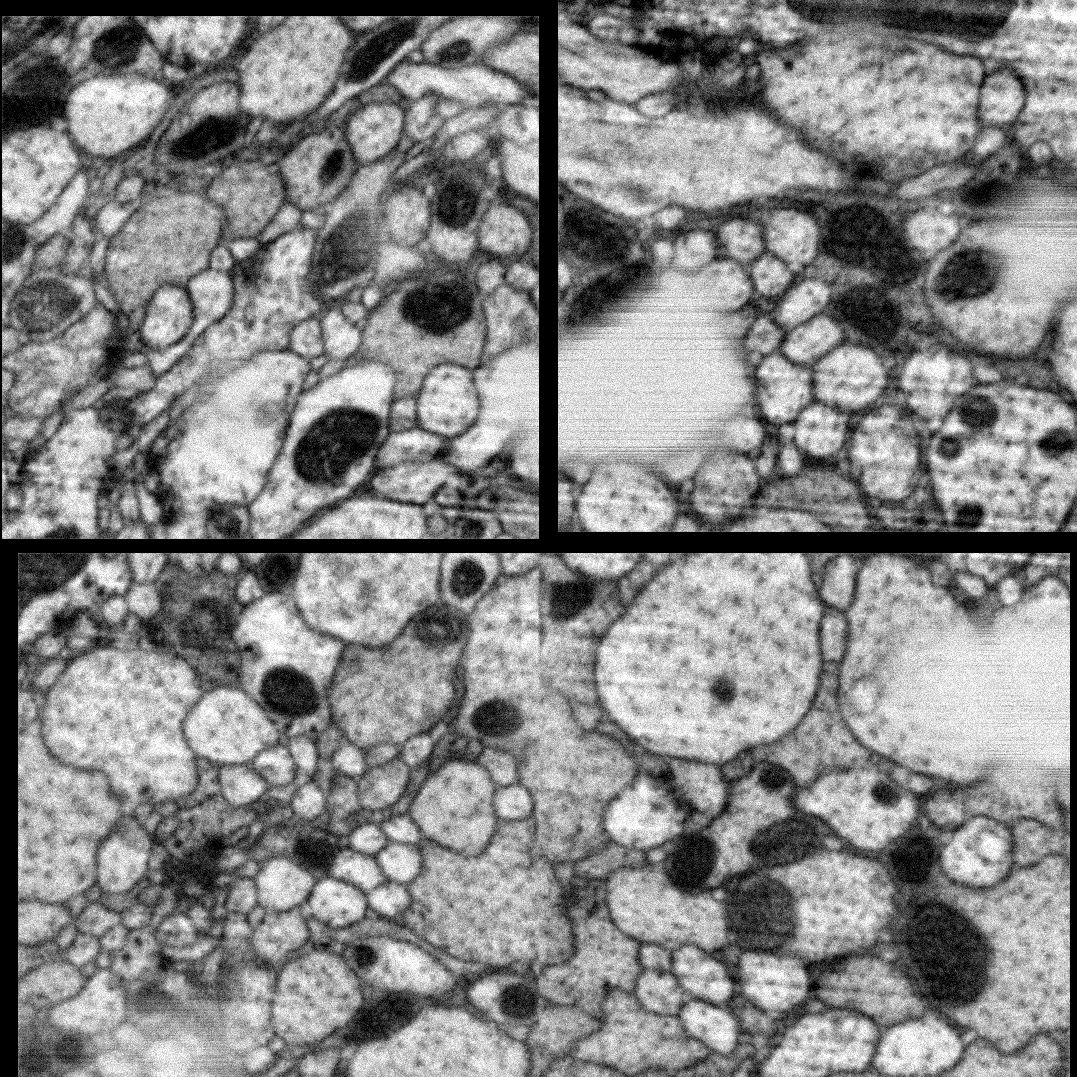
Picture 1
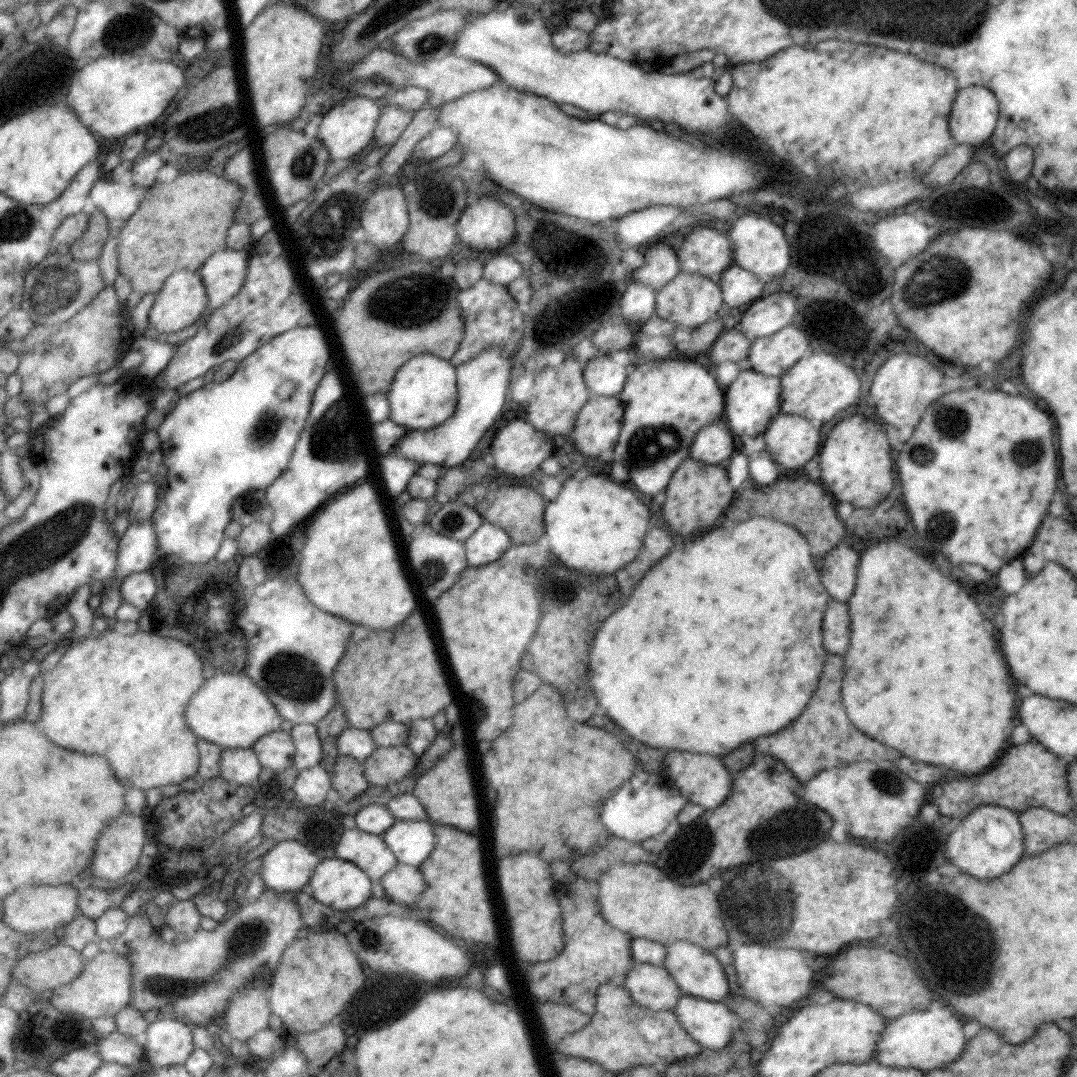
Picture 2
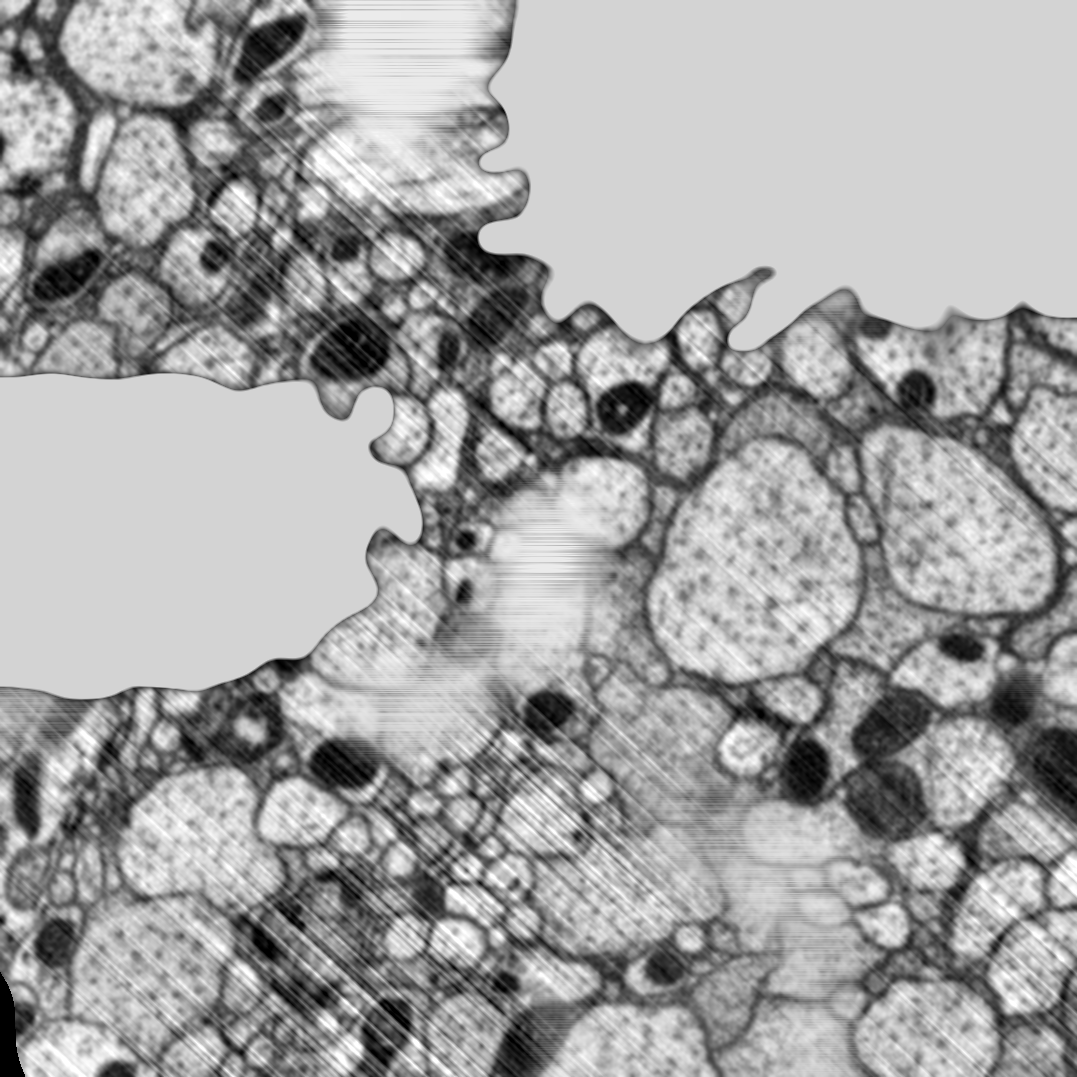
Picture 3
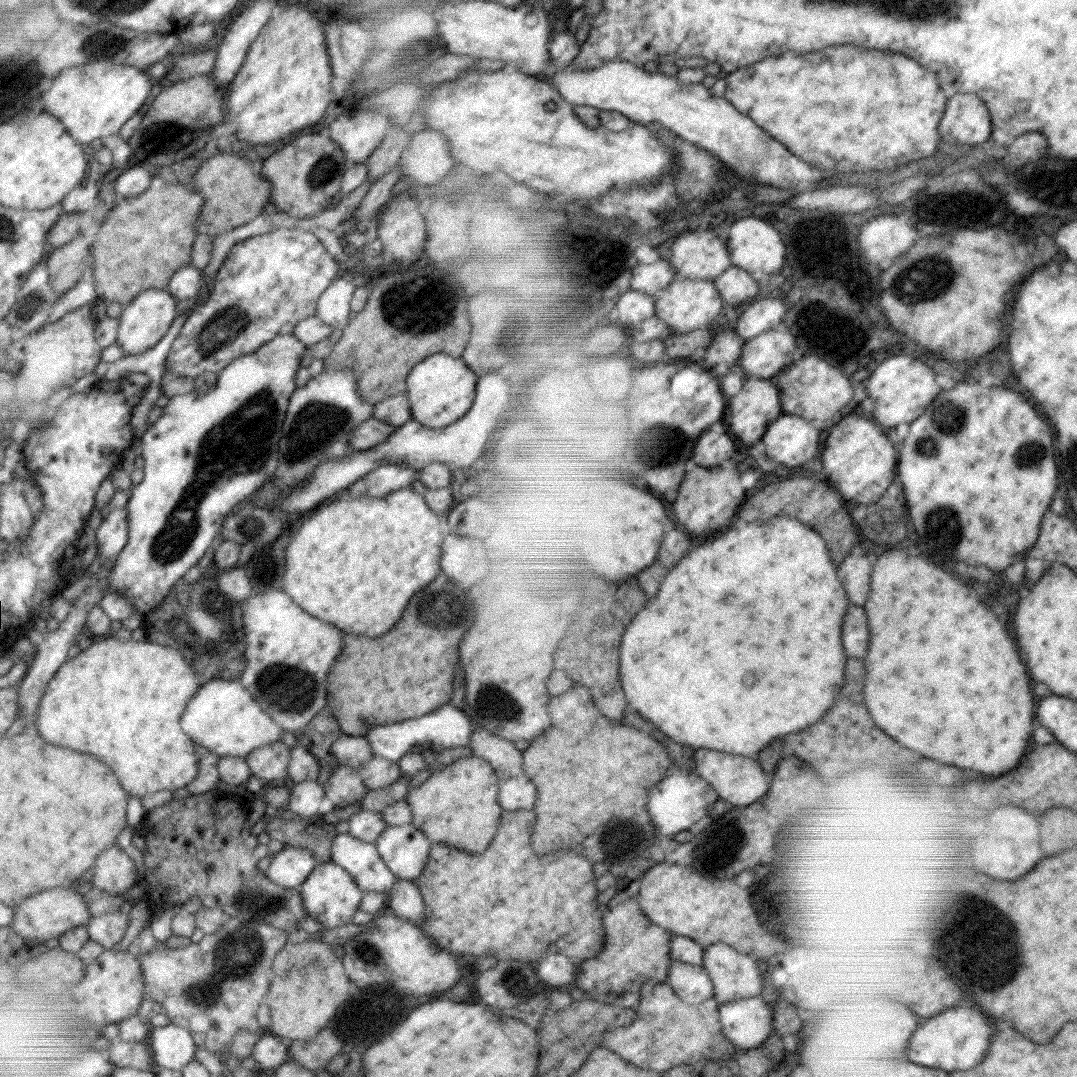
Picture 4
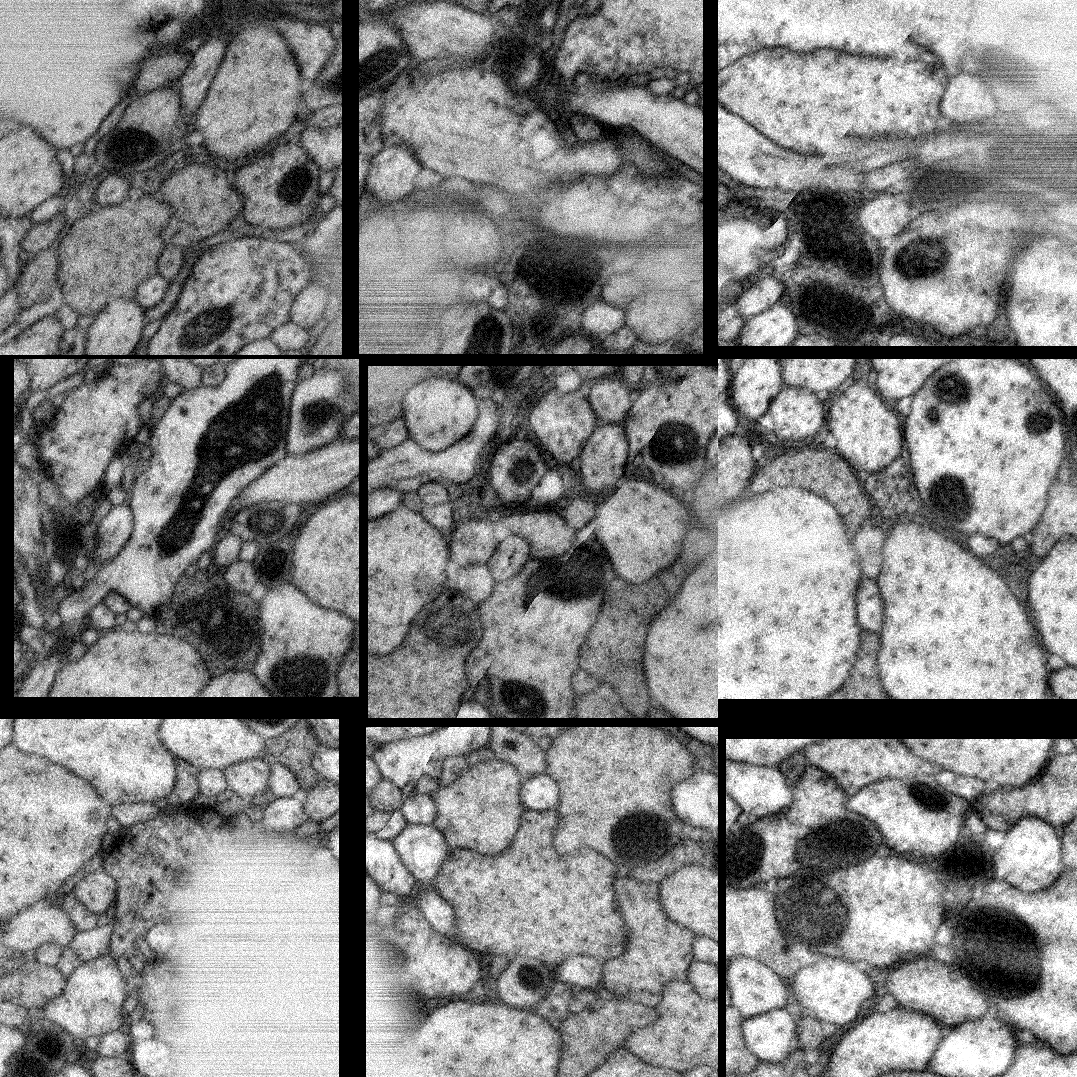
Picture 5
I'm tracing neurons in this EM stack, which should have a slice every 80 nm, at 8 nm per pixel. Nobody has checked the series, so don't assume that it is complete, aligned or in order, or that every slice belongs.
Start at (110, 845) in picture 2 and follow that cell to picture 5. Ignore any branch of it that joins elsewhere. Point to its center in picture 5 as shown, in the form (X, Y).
(99, 890)

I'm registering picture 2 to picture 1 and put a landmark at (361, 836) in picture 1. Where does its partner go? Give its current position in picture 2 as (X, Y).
(362, 817)

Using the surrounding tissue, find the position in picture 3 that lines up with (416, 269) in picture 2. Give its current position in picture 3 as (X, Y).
(349, 313)

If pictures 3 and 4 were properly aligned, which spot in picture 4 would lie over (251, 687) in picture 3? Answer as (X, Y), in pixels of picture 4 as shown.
(218, 583)

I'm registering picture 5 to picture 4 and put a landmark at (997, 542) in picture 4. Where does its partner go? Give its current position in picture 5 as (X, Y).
(1004, 512)

